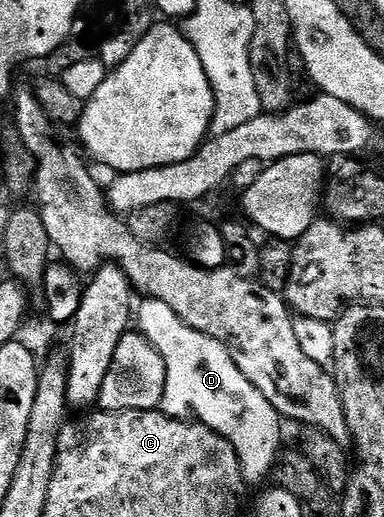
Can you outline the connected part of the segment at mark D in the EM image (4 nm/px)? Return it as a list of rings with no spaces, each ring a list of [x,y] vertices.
[[[145,299],[143,303],[134,316],[135,323],[140,323],[138,331],[162,354],[162,362],[166,364],[166,390],[159,411],[177,418],[193,416],[226,438],[238,454],[245,485],[267,481],[282,451],[280,413],[262,398],[217,340],[182,322],[166,302]]]

